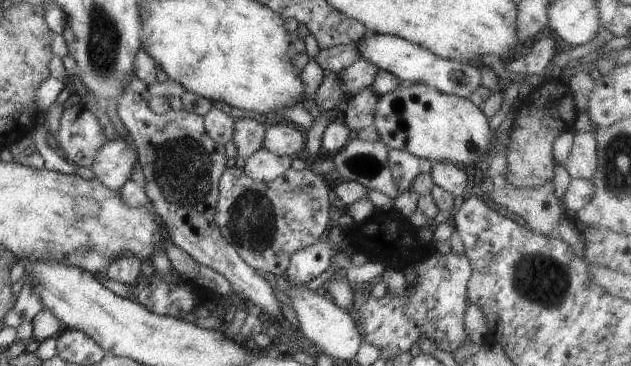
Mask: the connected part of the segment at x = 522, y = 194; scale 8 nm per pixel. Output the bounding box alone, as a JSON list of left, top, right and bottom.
[485,181,564,235]

